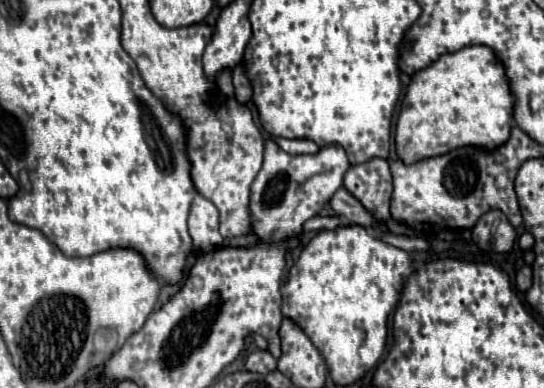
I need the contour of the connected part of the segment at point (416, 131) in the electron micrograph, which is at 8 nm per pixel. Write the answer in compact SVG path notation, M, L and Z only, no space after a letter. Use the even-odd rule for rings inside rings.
M466 46L458 52L440 56L434 64L414 74L398 122L396 122L396 152L406 164L414 164L424 158L442 156L462 146L478 146L482 150L494 150L508 142L514 120L514 94L506 78L506 68L488 46Z

